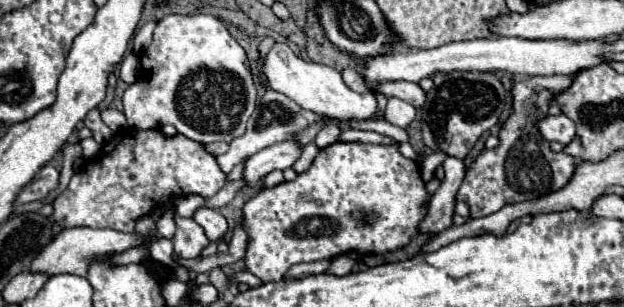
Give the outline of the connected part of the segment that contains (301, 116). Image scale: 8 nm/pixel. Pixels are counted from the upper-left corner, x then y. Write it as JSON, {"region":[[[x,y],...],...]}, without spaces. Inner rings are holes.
{"region":[[[267,89],[265,95],[257,101],[255,113],[249,119],[245,135],[233,139],[231,145],[229,145],[229,151],[223,153],[223,155],[219,155],[219,157],[215,157],[215,159],[217,159],[219,167],[221,167],[221,171],[229,173],[245,157],[251,157],[257,151],[265,149],[265,147],[271,147],[273,143],[279,143],[283,139],[297,137],[301,141],[301,145],[311,143],[315,139],[315,135],[319,133],[321,127],[323,127],[323,117],[321,115],[315,115],[313,111],[305,111],[303,107],[299,107],[297,103],[293,103],[289,97],[285,97],[285,95],[281,95],[281,93],[273,91],[273,89]]]}

